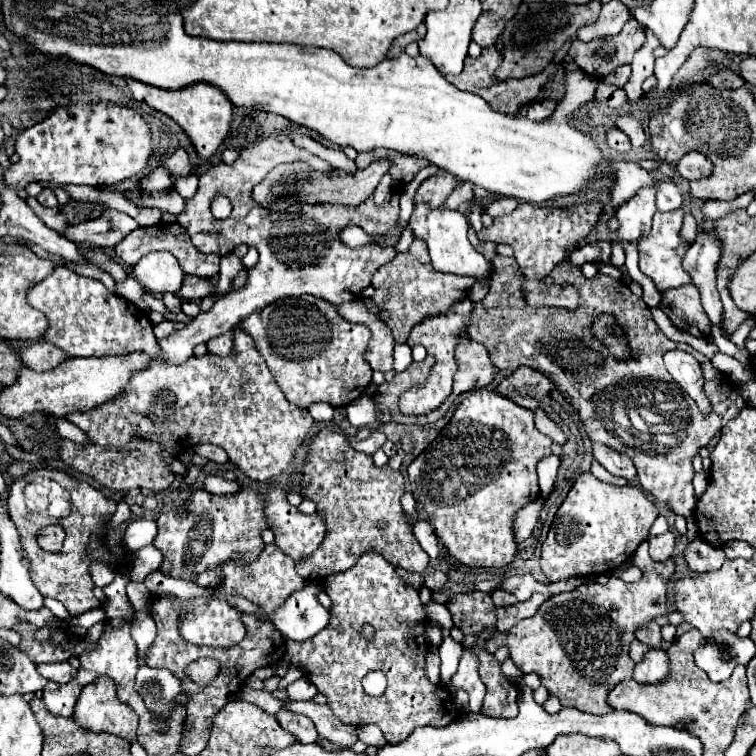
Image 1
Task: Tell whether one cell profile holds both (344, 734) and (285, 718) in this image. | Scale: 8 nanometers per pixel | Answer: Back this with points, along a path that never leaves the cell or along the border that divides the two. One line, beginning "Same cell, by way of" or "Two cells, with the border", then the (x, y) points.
Two cells, with the border (286, 709), (289, 711), (294, 711), (295, 713), (301, 715), (305, 715), (306, 718), (309, 718), (314, 723), (314, 726), (317, 728), (319, 737)

